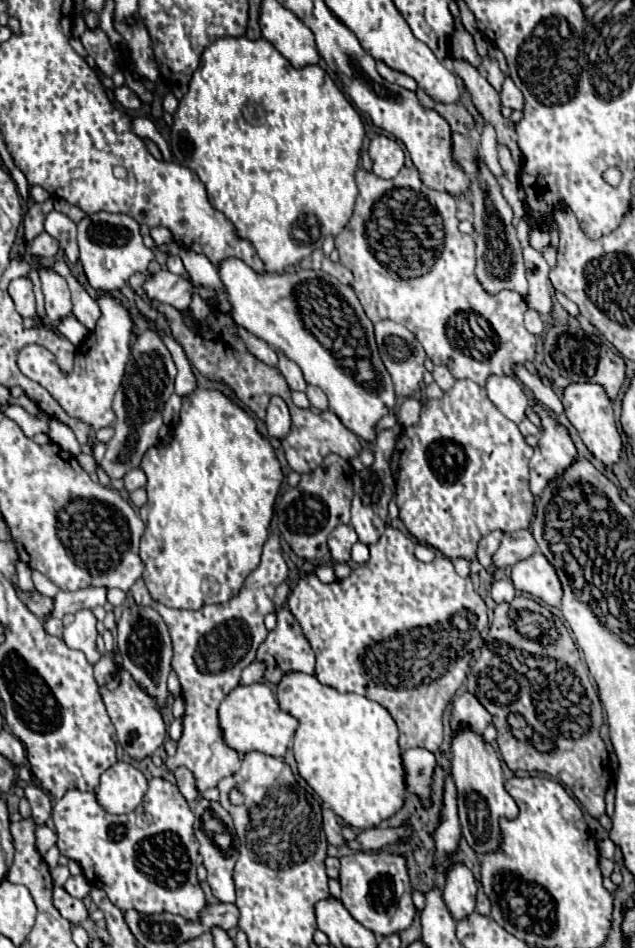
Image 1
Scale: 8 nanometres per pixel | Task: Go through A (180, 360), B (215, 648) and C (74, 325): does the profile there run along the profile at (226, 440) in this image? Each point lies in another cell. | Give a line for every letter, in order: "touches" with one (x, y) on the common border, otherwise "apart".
A: touches (190, 392)
B: touches (210, 602)
C: apart

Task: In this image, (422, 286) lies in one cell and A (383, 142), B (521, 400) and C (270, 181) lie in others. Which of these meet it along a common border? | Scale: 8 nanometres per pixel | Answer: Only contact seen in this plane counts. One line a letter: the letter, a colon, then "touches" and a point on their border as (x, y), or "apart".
A: touches (385, 177)
B: touches (498, 375)
C: touches (355, 201)

